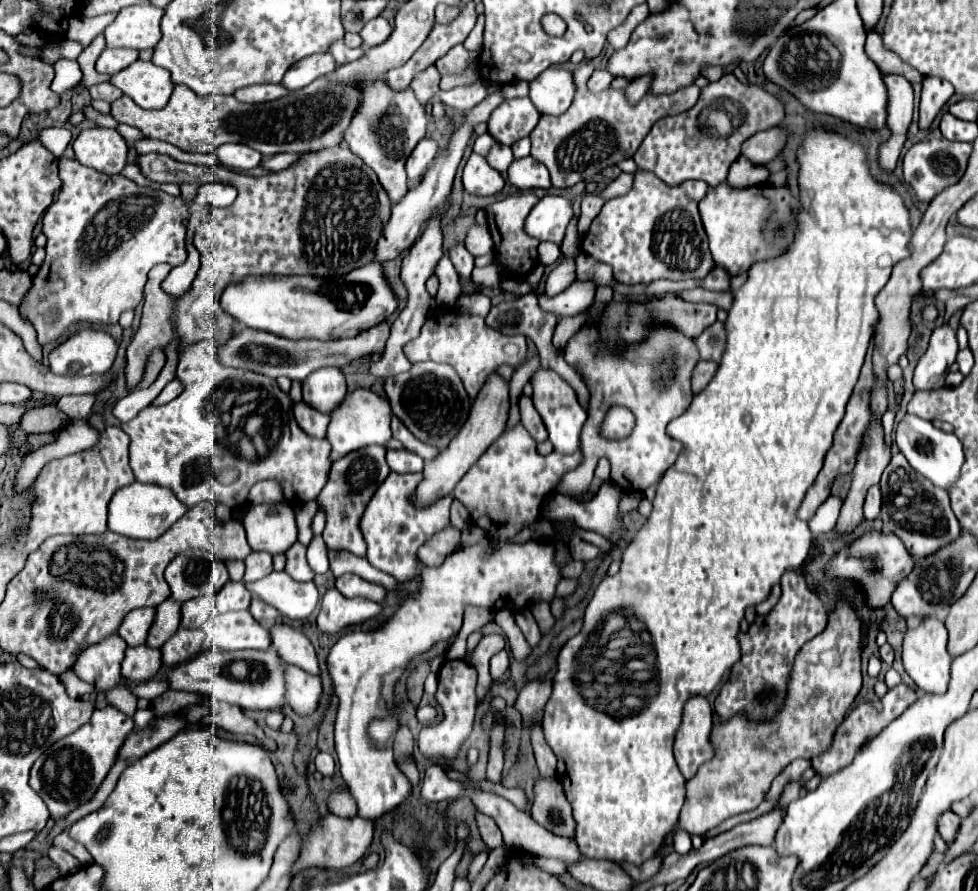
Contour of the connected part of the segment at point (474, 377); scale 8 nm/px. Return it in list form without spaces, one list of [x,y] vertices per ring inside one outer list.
[[[436,311],[434,317],[424,323],[420,335],[404,347],[404,353],[410,363],[434,361],[434,363],[452,365],[458,377],[462,379],[470,399],[474,399],[478,391],[482,389],[484,381],[488,379],[488,375],[494,373],[496,367],[500,365],[500,353],[504,353],[502,365],[506,363],[506,365],[518,367],[526,361],[526,337],[522,335],[504,337],[502,333],[490,329],[484,323],[484,317],[478,317],[478,315],[460,315],[456,311]]]

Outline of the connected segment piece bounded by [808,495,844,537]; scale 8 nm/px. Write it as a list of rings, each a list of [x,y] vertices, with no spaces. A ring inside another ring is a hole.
[[[830,495],[822,505],[820,509],[816,511],[816,515],[808,521],[810,525],[810,531],[818,537],[818,535],[824,535],[828,531],[832,531],[836,527],[836,521],[838,521],[838,513],[840,513],[840,505],[844,503],[842,497],[838,495]]]

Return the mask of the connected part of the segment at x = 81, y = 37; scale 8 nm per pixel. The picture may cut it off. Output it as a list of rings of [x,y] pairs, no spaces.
[[[104,13],[104,15],[98,15],[98,17],[84,17],[84,15],[74,17],[70,21],[70,29],[68,29],[66,37],[76,39],[84,47],[88,47],[92,43],[92,39],[96,35],[100,35],[108,27],[108,23],[112,23],[116,19],[116,15],[118,13]]]

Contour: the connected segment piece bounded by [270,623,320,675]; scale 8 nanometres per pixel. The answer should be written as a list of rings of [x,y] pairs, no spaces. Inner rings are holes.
[[[276,623],[270,627],[270,637],[272,637],[272,647],[276,647],[276,653],[280,653],[280,659],[284,663],[298,665],[314,675],[320,673],[316,651],[304,633],[292,629],[290,625]]]

